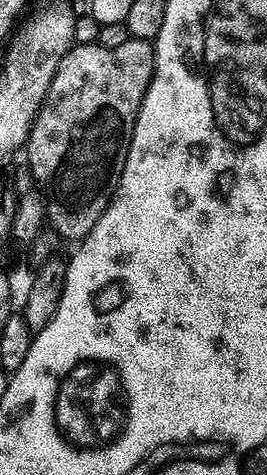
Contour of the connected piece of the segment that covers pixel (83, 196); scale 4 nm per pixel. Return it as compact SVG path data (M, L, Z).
M134 37L118 47L73 44L62 63L58 63L58 71L54 71L44 101L36 112L28 131L28 140L22 146L22 153L28 156L29 175L43 190L47 228L53 229L65 242L83 241L112 202L122 167L126 163L136 116L152 82L155 62L153 42Z

